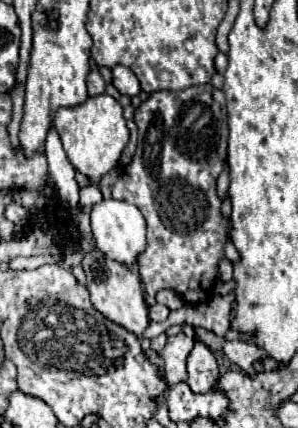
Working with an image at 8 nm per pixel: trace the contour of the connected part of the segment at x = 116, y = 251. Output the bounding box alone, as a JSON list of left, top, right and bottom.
[91,199,145,265]

